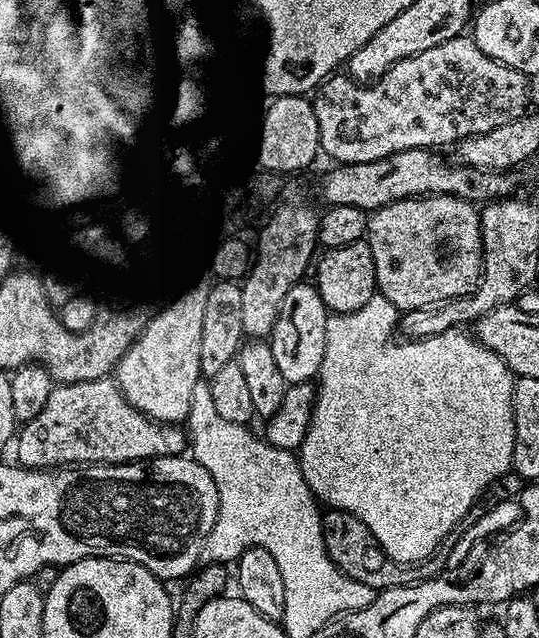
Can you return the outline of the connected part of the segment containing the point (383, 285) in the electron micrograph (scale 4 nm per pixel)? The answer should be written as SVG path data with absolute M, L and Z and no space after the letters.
M422 196L410 200L399 200L393 204L387 204L385 208L375 209L368 219L366 243L368 243L370 250L374 254L376 287L379 295L385 296L401 313L409 312L422 306L437 304L443 300L458 300L461 296L471 296L480 282L480 276L484 267L484 242L480 237L480 212L475 203L459 200L457 196Z

